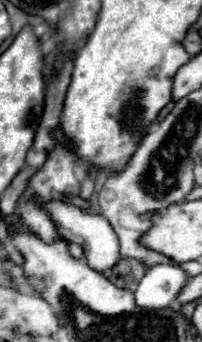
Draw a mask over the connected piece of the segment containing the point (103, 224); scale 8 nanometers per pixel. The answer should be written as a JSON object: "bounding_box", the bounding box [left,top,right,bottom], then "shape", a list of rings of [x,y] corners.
{"bounding_box":[42,200,120,272],"shape":[[[50,200],[44,202],[42,208],[50,214],[50,218],[56,224],[58,234],[66,240],[66,242],[76,242],[82,246],[84,250],[84,258],[88,262],[90,268],[94,268],[96,272],[106,272],[110,268],[114,268],[120,260],[120,246],[118,246],[118,236],[114,232],[114,228],[110,226],[110,222],[100,216],[100,214],[88,214],[64,200]]]}

